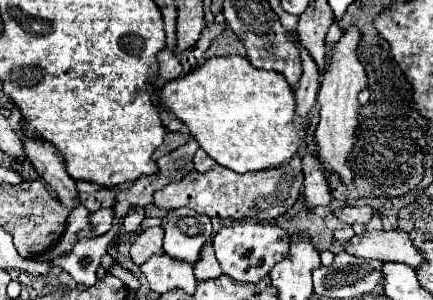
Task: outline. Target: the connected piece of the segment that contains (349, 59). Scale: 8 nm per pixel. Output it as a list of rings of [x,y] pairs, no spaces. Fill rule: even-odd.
[[[350,27],[342,39],[332,49],[332,59],[326,65],[324,81],[320,85],[318,103],[320,103],[320,123],[316,129],[316,143],[318,143],[318,155],[322,163],[328,163],[332,171],[336,171],[344,183],[350,183],[354,179],[354,173],[346,167],[348,153],[352,151],[356,127],[358,127],[358,93],[368,87],[368,77],[364,73],[364,67],[360,65],[356,57],[356,47],[360,41],[360,31],[356,27]]]

